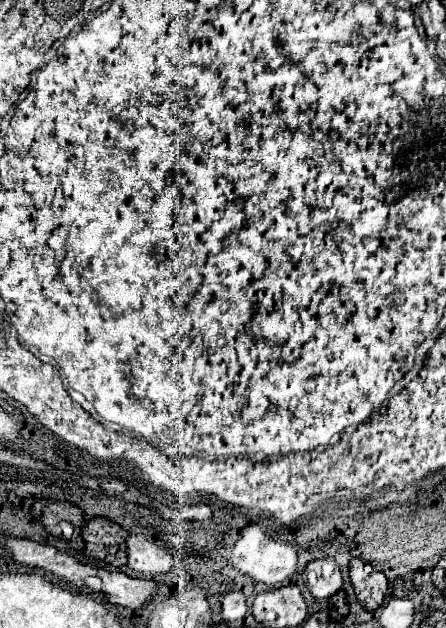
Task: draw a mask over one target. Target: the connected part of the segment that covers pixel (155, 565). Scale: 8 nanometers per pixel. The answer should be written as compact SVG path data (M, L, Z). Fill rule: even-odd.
M130 536L126 540L128 544L128 562L126 566L138 574L162 574L176 566L176 558L162 548L158 548L154 542L146 540L144 536Z

